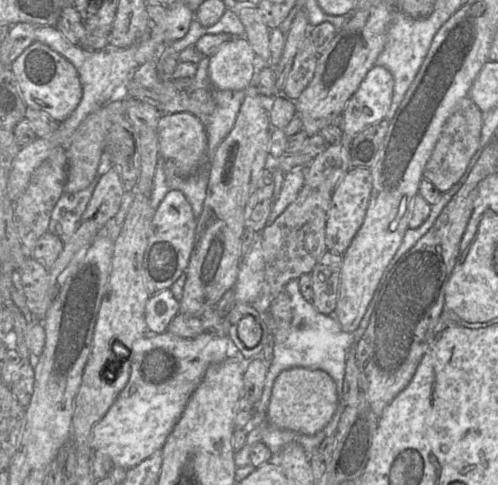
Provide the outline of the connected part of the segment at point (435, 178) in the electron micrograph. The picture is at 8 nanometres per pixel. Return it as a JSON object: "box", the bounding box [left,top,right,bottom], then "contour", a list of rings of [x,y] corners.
{"box":[423,96,482,191],"contour":[[[467,96],[453,109],[439,134],[435,147],[426,163],[423,178],[429,180],[438,191],[451,189],[464,174],[471,158],[477,151],[482,129],[482,112]]]}

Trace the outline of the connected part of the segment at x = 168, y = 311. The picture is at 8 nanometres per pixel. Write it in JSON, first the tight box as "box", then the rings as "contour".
{"box":[145,289,180,334],"contour":[[[170,289],[150,296],[145,309],[148,331],[155,334],[167,331],[172,319],[179,313],[180,302],[174,298]]]}

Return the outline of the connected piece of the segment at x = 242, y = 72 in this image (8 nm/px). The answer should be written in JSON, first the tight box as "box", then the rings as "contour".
{"box":[208,36,258,90],"contour":[[[244,36],[232,37],[209,57],[208,74],[213,89],[244,90],[252,85],[258,58]]]}

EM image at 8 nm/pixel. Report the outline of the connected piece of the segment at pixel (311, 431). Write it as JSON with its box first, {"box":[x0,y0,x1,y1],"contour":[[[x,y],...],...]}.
{"box":[266,367,337,436],"contour":[[[304,367],[288,368],[283,370],[274,381],[266,422],[278,429],[311,436],[324,429],[332,419],[337,406],[336,384],[327,372]]]}

